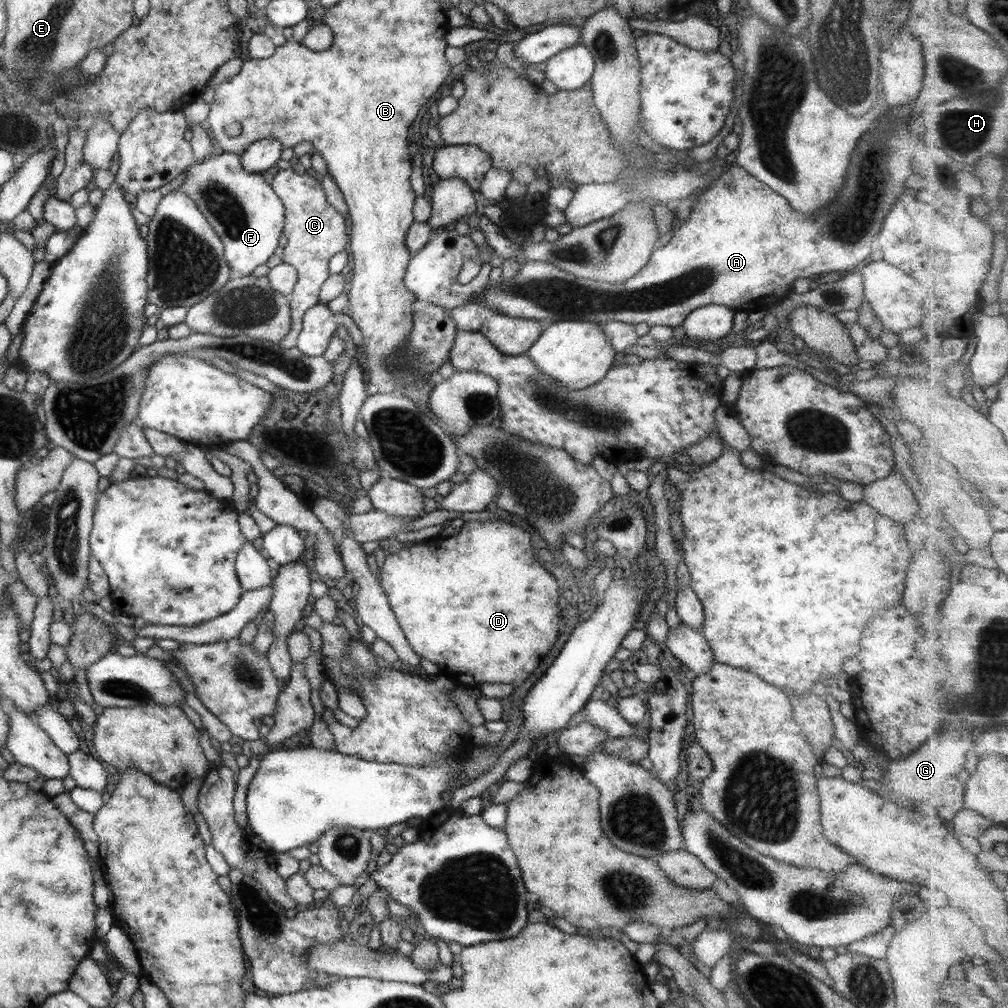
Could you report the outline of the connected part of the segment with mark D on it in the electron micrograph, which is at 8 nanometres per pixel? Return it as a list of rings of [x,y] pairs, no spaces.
[[[500,520],[496,522],[464,522],[456,536],[449,538],[436,536],[427,541],[404,545],[396,554],[385,557],[383,566],[376,572],[381,588],[385,593],[391,610],[394,612],[398,626],[403,632],[409,647],[417,656],[433,662],[439,673],[448,676],[459,686],[480,688],[481,684],[510,684],[521,685],[522,682],[535,670],[541,662],[541,658],[549,652],[557,642],[559,630],[559,608],[557,608],[557,582],[549,574],[538,559],[533,557],[531,551],[530,535]]]

